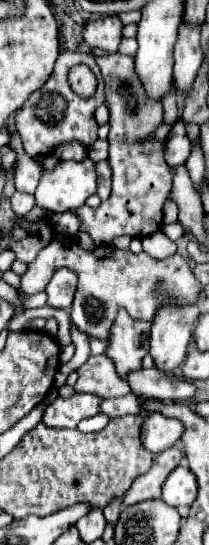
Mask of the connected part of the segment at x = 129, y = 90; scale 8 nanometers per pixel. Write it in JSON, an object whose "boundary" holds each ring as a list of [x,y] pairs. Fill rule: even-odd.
{"boundary":[[[105,55],[97,57],[97,65],[101,67],[105,79],[105,103],[109,105],[109,165],[113,169],[113,189],[111,197],[103,201],[97,209],[79,207],[75,213],[81,217],[83,225],[81,231],[87,231],[95,245],[107,245],[113,237],[131,235],[131,237],[145,237],[163,225],[163,203],[165,195],[171,191],[171,169],[163,159],[163,143],[151,141],[141,145],[139,139],[153,133],[163,119],[163,107],[159,101],[153,101],[145,95],[141,81],[133,69],[133,57],[127,55]]]}

